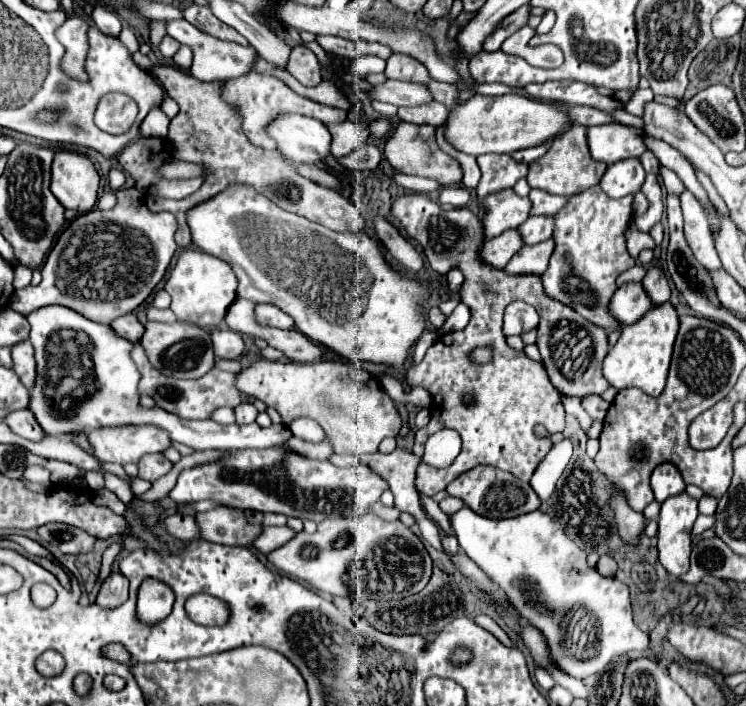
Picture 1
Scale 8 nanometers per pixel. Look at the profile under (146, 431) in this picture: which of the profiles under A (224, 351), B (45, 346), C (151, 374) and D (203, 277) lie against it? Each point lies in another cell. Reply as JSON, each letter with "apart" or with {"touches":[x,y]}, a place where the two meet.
{"A":"apart","B":{"touches":[134,424]},"C":"apart","D":"apart"}

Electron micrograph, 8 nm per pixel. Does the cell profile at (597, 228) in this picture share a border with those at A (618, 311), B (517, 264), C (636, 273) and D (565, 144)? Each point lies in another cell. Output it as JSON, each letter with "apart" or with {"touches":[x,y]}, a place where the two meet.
{"A":{"touches":[610,311]},"B":{"touches":[550,256]},"C":{"touches":[623,272]},"D":{"touches":[585,190]}}

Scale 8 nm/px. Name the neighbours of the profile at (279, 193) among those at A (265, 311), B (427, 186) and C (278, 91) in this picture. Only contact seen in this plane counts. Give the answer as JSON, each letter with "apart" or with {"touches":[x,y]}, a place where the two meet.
{"A":"apart","B":"apart","C":{"touches":[241,122]}}

